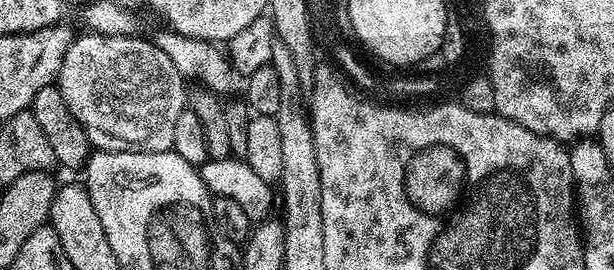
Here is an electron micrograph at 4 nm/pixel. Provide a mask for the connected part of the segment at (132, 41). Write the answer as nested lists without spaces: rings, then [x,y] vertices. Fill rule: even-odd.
[[[78,35],[63,58],[59,77],[61,96],[69,113],[85,129],[90,145],[103,152],[168,152],[173,147],[175,122],[187,107],[187,81],[175,70],[175,62],[159,50],[152,39],[140,40],[140,35],[98,36]]]

